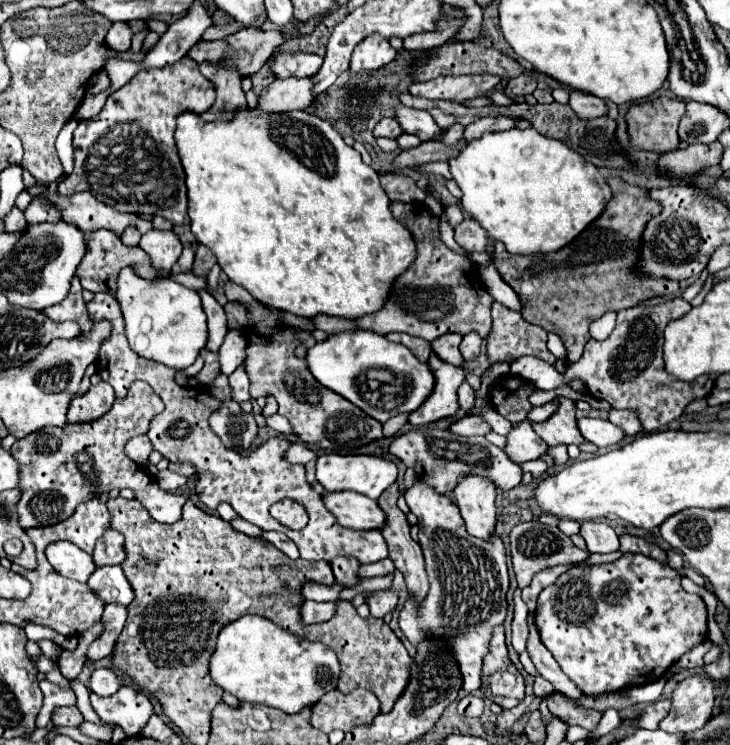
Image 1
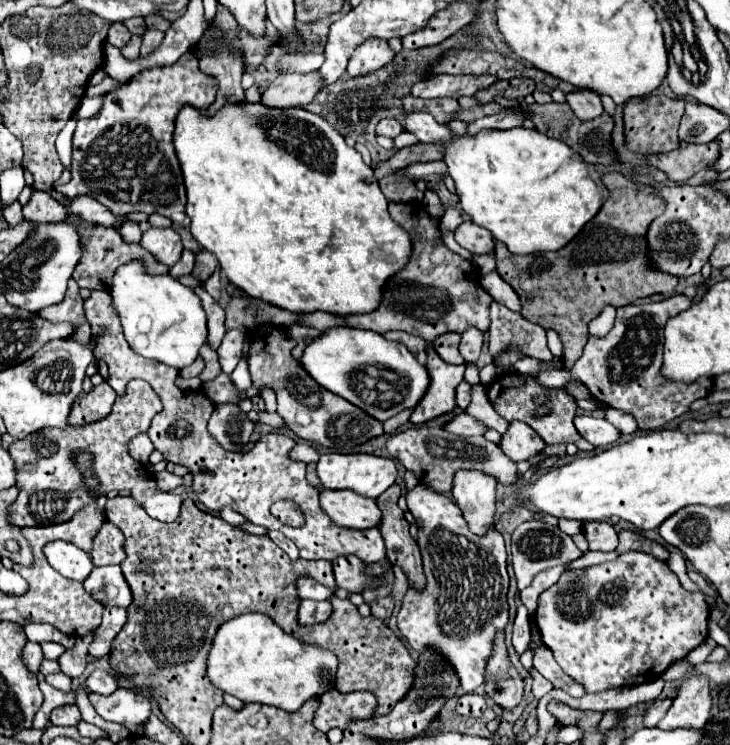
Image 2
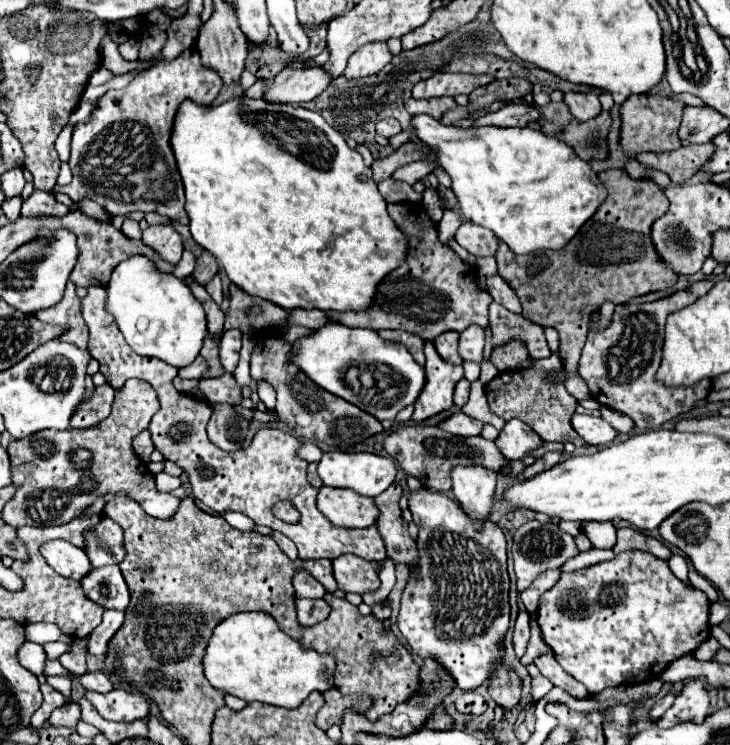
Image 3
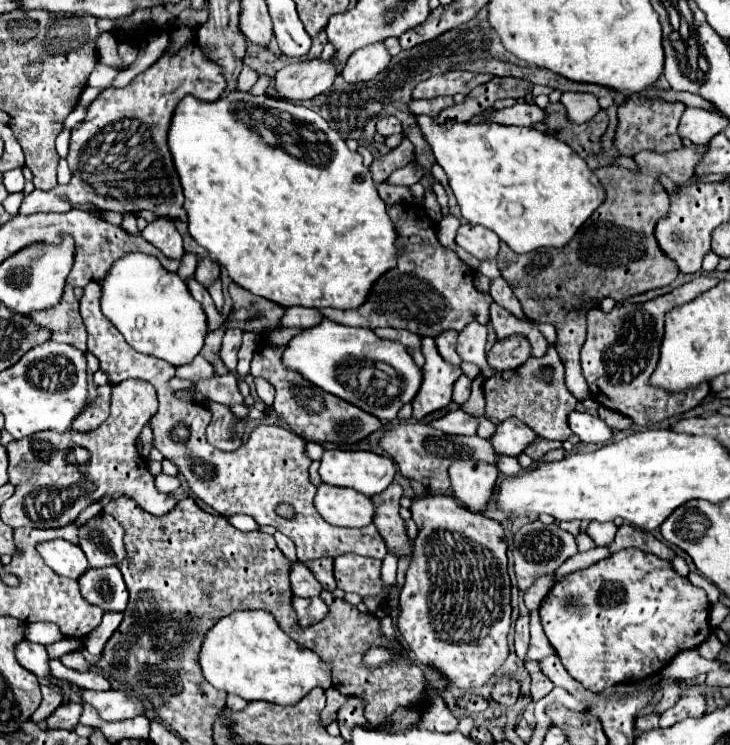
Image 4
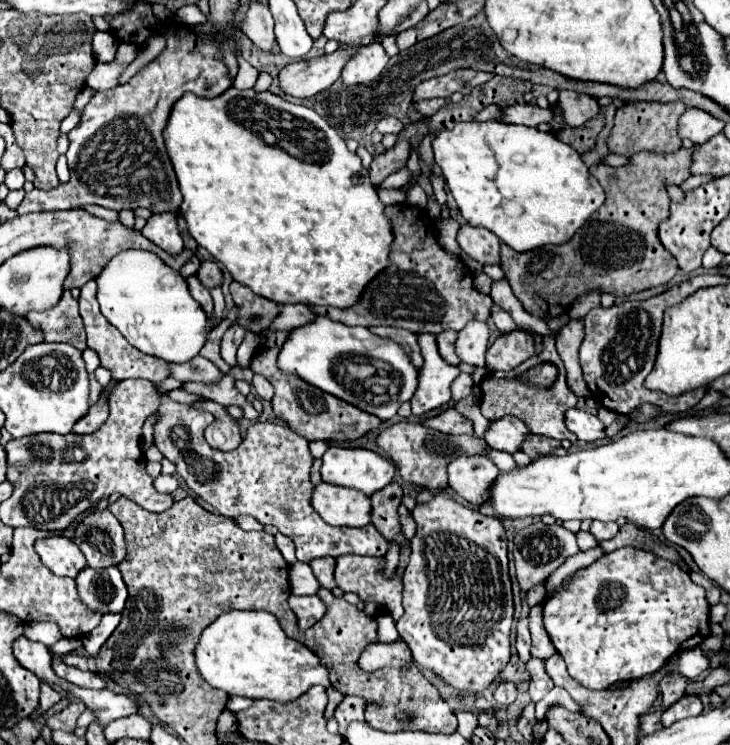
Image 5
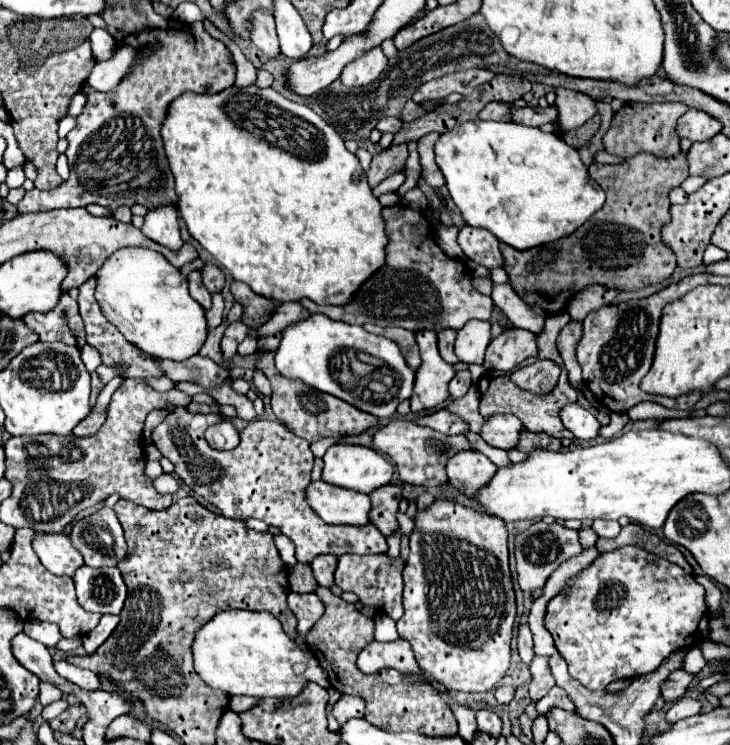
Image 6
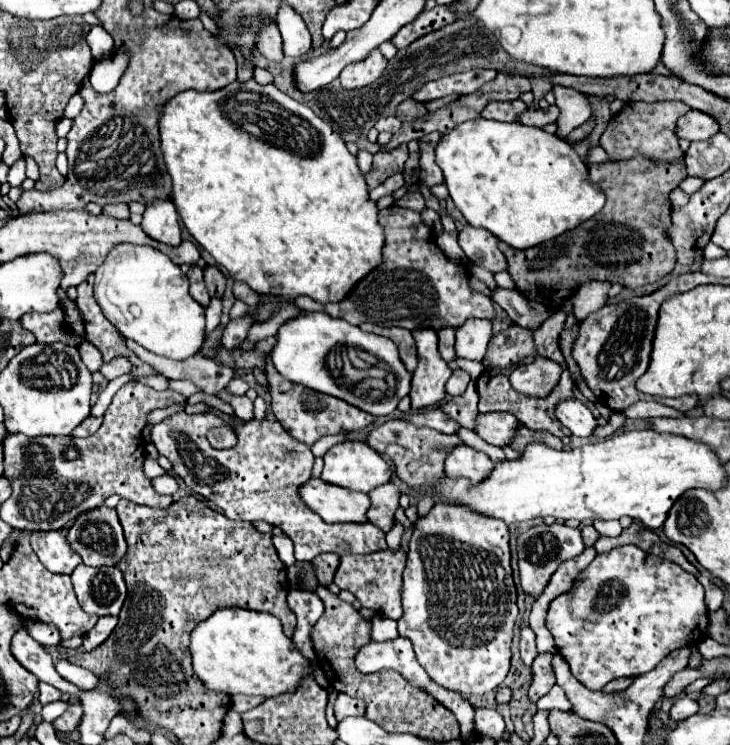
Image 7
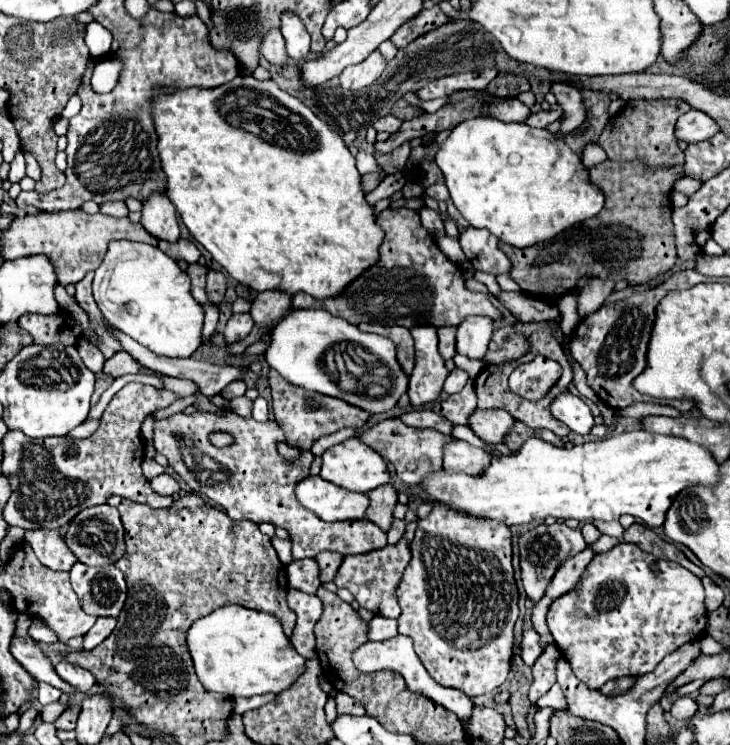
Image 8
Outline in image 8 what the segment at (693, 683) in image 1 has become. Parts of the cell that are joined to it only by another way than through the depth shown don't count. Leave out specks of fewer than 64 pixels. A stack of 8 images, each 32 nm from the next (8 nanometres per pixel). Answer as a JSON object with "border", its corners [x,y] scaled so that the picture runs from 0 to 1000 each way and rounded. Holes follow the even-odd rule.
{"border":[[[932,934],[923,945],[921,945],[921,953],[918,958],[926,964],[926,966],[942,966],[953,958],[956,953],[956,945],[945,937],[945,934]]]}

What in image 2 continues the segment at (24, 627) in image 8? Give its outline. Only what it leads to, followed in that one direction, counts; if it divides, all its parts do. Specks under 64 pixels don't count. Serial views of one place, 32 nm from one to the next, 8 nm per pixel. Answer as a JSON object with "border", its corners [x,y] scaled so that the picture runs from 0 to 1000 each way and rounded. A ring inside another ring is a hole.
{"border":[[[36,862],[36,867],[30,870],[30,886],[33,886],[36,897],[41,897],[41,902],[55,905],[55,891],[60,886],[60,875],[58,875],[55,864]]]}

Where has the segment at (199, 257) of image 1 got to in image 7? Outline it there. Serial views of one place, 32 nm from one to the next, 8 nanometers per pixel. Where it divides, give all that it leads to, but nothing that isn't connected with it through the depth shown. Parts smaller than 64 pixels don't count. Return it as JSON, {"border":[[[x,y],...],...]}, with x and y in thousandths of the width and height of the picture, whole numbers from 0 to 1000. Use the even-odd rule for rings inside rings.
{"border":[[[282,357],[279,376],[282,376],[282,389],[285,389],[288,400],[304,400],[307,387],[310,387],[310,370],[299,360]]]}

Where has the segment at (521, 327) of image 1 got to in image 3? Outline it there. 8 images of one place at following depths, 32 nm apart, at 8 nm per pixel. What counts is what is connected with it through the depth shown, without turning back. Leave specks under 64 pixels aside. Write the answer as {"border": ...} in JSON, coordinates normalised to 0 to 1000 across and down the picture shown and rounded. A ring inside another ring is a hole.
{"border":[[[682,405],[671,408],[671,440],[674,440],[674,464],[685,464],[701,454],[710,454],[723,464],[726,481],[753,478],[745,443],[737,435],[721,430],[718,424],[701,421]]]}

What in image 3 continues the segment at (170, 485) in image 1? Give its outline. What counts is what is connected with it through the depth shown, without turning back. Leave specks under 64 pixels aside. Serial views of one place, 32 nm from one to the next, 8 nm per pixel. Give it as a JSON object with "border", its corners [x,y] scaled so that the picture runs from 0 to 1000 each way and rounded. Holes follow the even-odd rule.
{"border":[[[219,634],[211,642],[214,642],[216,658],[222,658],[222,660],[236,660],[236,658],[241,658],[247,652],[247,642],[238,642],[238,639],[227,636],[227,634]]]}

